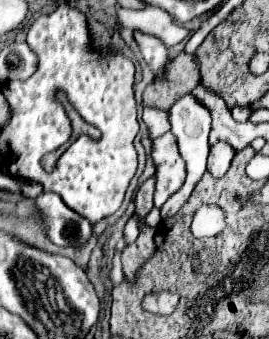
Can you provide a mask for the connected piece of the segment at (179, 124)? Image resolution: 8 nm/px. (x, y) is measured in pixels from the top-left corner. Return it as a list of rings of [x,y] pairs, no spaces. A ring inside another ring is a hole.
[[[188,93],[188,95],[184,95],[178,103],[174,103],[168,113],[170,113],[170,119],[172,119],[172,133],[178,137],[180,155],[184,157],[186,167],[188,167],[188,175],[186,175],[184,185],[181,189],[172,195],[160,209],[163,220],[174,216],[187,202],[196,183],[200,181],[200,177],[202,177],[204,171],[206,171],[206,157],[208,157],[208,151],[210,151],[210,145],[208,145],[210,115],[208,115],[208,109],[206,109],[206,107],[202,107],[202,105],[200,105],[196,99],[192,99],[192,95]]]

